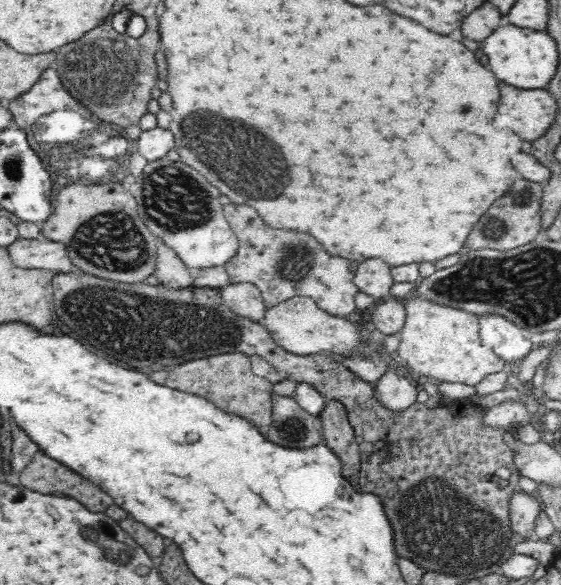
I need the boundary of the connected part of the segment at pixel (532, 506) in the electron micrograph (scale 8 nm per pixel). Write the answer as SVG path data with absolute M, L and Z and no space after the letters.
M517 489L512 493L509 504L511 531L525 539L534 539L536 517L542 511L542 505L536 494L526 494Z

